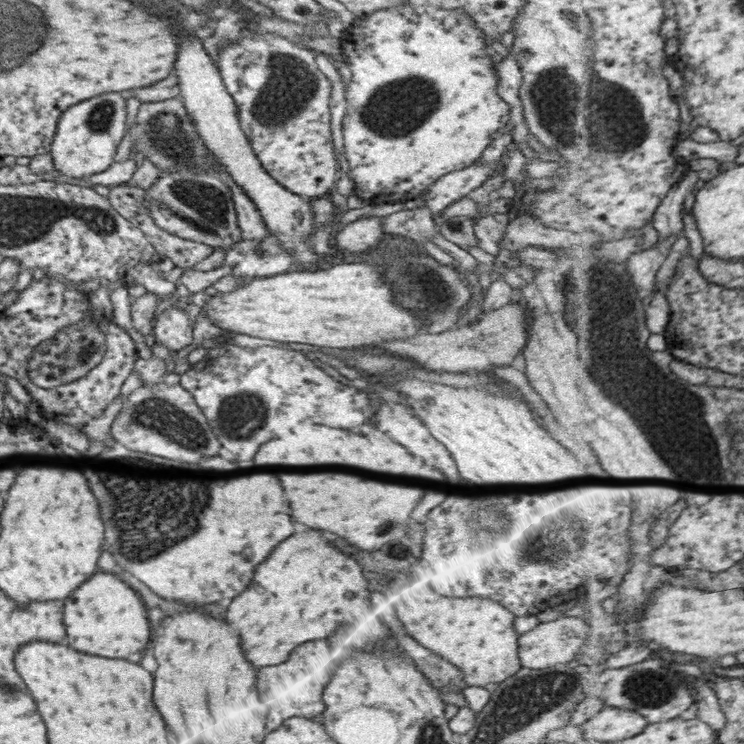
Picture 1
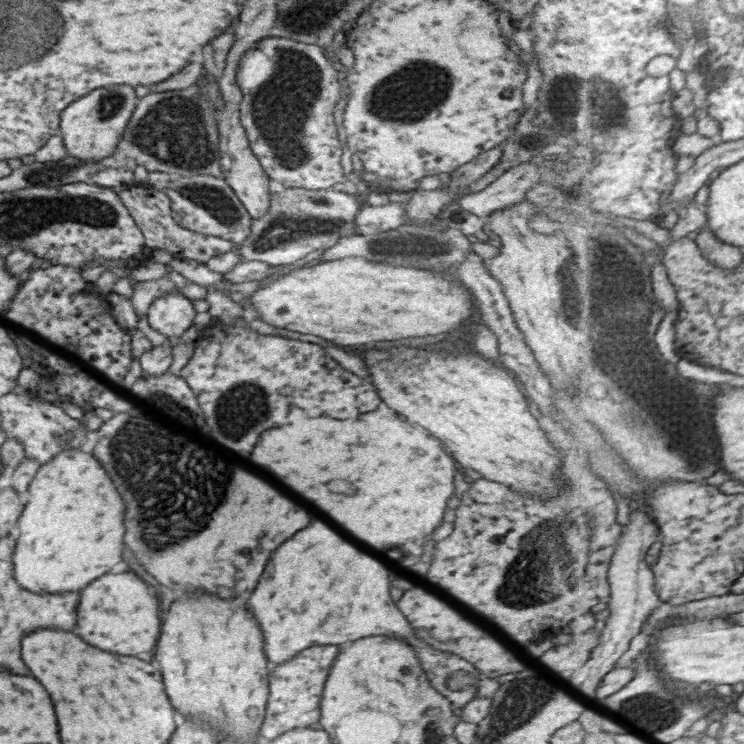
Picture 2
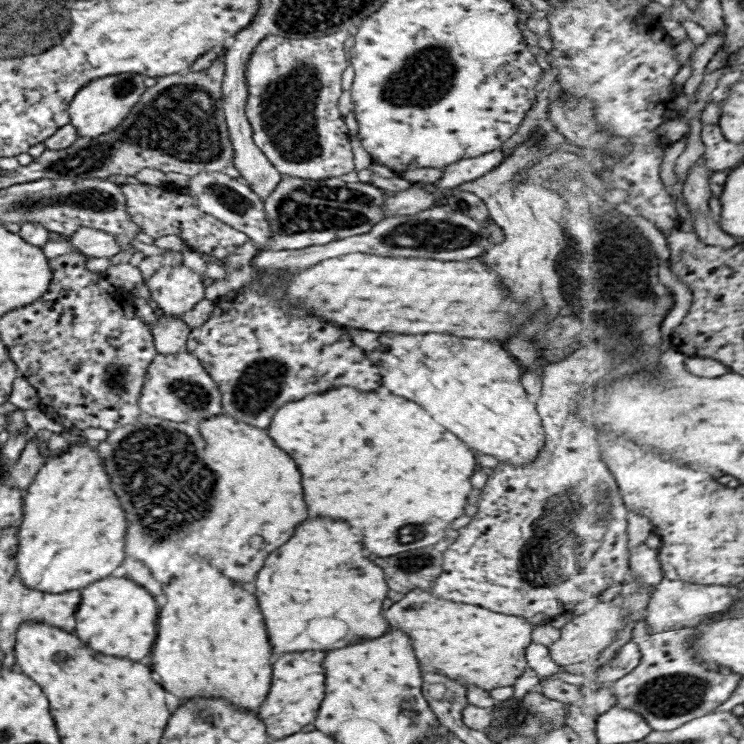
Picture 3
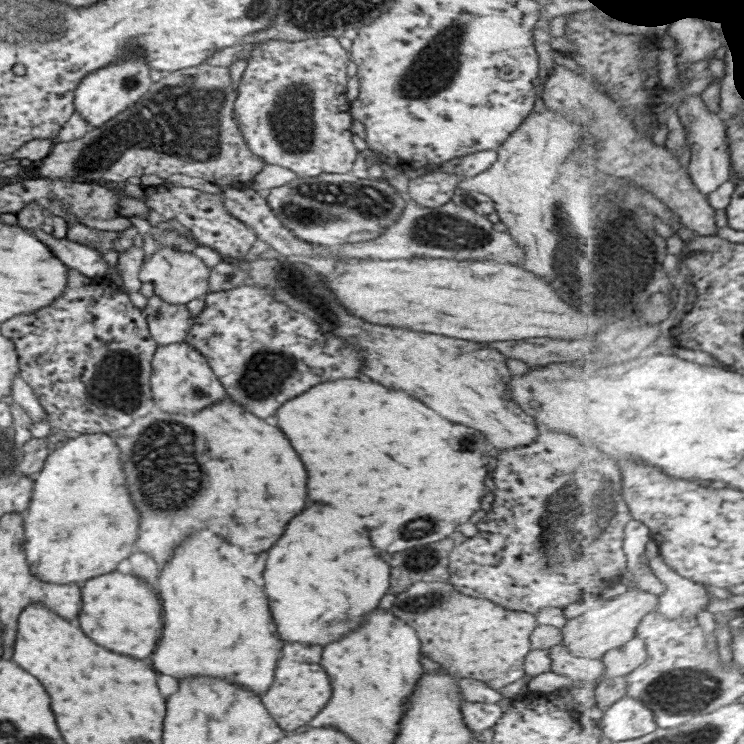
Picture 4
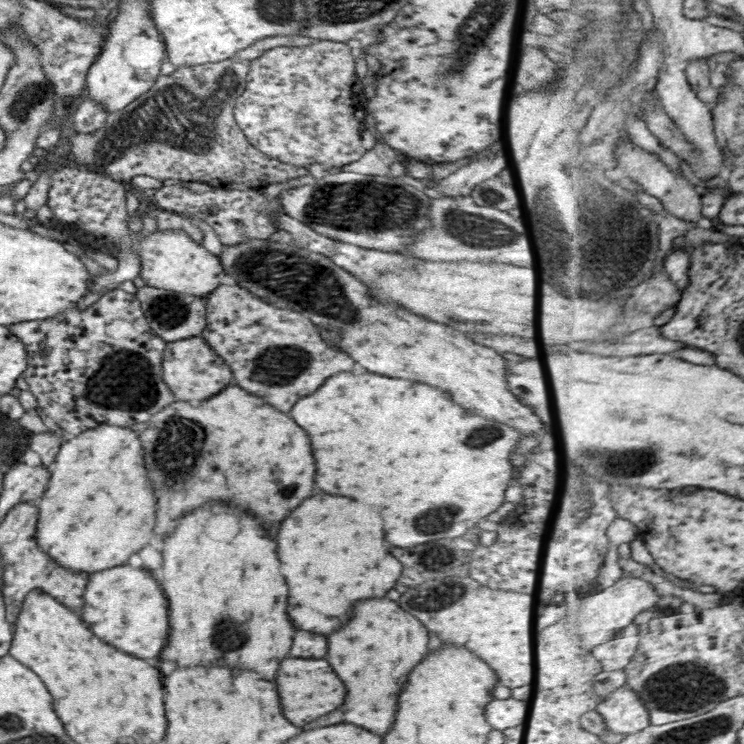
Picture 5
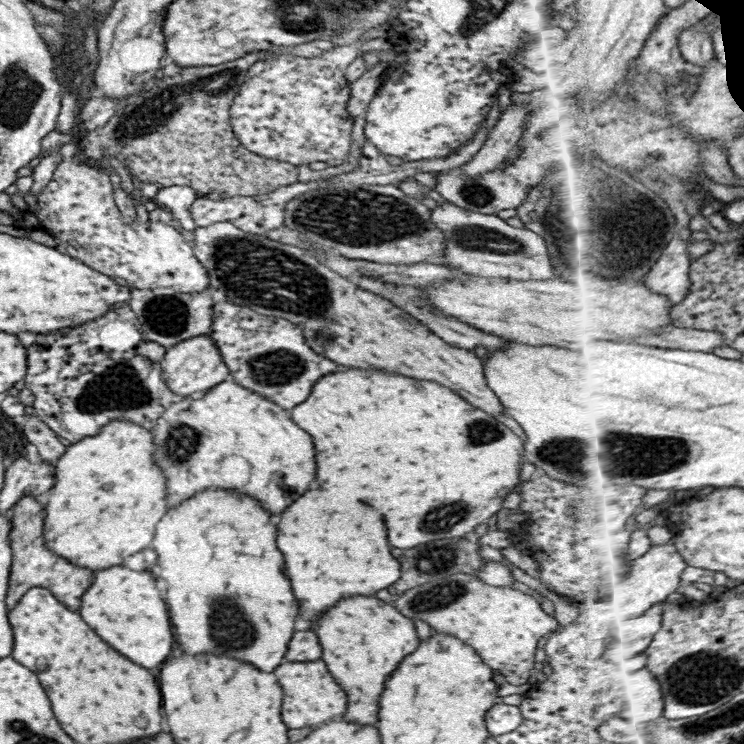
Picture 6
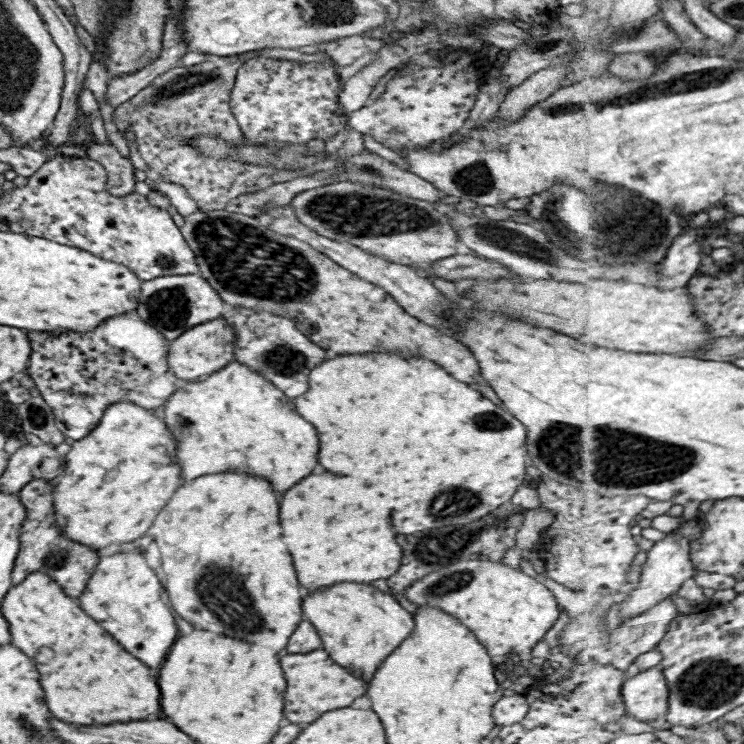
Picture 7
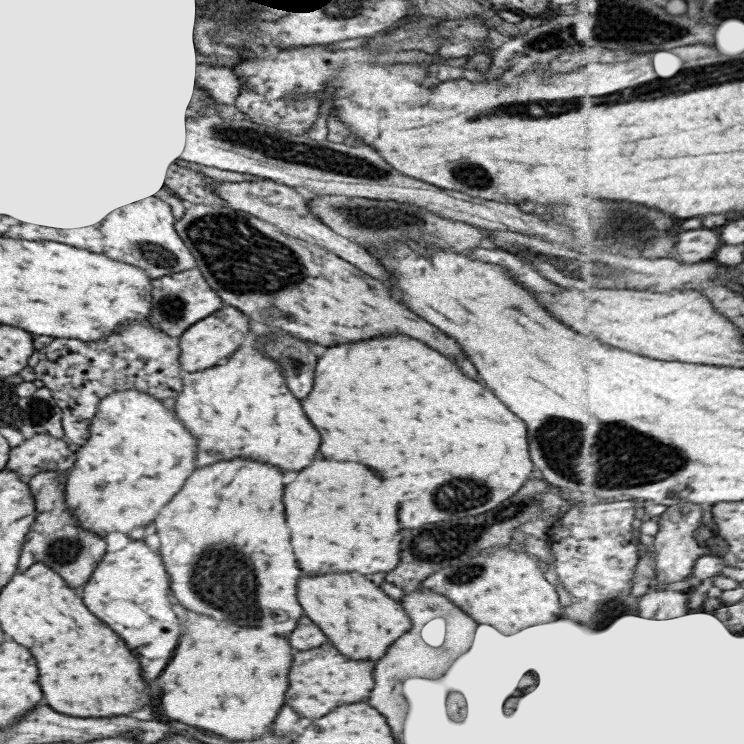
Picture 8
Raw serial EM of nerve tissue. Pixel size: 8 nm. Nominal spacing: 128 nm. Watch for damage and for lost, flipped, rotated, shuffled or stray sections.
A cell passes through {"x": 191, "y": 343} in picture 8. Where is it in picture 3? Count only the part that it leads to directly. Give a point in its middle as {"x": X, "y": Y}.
{"x": 176, "y": 388}

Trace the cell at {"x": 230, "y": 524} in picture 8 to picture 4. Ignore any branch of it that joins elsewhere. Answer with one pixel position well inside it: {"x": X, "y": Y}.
{"x": 224, "y": 632}

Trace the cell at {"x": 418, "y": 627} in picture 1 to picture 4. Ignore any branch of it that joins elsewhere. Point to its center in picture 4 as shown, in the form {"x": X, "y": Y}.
{"x": 472, "y": 637}

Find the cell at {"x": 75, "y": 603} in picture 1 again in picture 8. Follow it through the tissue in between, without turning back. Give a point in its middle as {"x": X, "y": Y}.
{"x": 128, "y": 591}

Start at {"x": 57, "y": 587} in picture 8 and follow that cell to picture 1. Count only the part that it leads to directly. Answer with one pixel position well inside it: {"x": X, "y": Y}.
{"x": 100, "y": 725}

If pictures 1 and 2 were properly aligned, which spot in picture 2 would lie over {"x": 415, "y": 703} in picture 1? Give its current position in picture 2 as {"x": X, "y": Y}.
{"x": 417, "y": 707}

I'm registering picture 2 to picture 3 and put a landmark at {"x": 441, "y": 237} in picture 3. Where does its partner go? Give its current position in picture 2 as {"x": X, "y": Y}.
{"x": 436, "y": 245}

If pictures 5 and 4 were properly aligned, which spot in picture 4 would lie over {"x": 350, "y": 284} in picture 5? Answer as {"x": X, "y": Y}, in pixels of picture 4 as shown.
{"x": 337, "y": 284}

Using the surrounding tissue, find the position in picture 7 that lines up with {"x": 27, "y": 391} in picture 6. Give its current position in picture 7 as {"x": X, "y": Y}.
{"x": 26, "y": 385}

